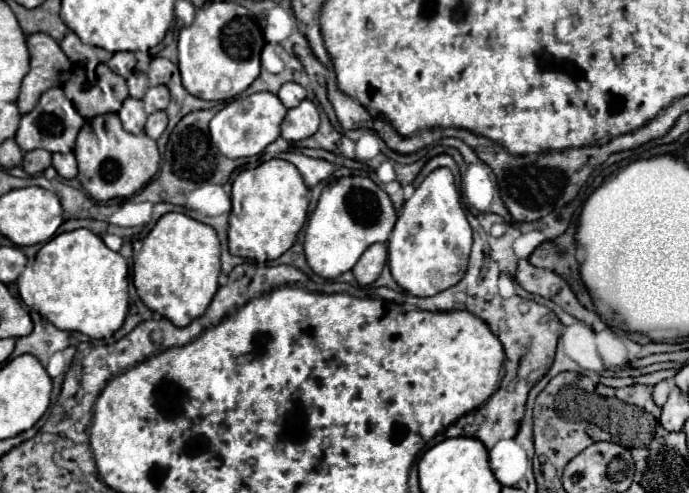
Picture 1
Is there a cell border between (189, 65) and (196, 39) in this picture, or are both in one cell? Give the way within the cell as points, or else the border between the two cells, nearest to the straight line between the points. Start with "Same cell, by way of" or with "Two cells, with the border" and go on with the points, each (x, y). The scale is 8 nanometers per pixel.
Same cell, by way of (205, 46)

